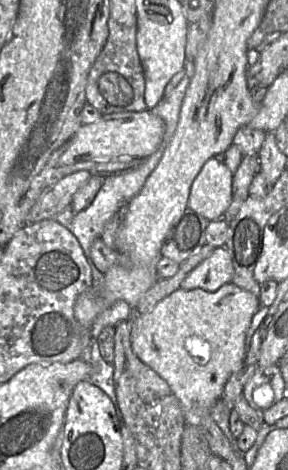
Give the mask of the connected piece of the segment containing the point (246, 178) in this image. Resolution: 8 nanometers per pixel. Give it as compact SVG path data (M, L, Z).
M257 155L242 157L241 163L232 177L231 203L222 217L226 222L229 223L237 215L241 206L249 197L248 189L258 169L259 161Z

